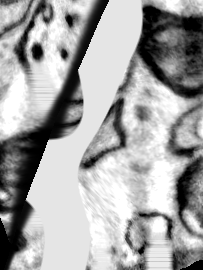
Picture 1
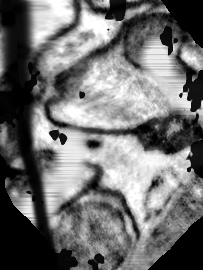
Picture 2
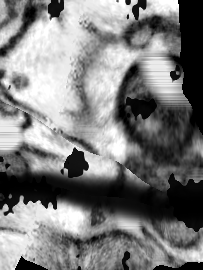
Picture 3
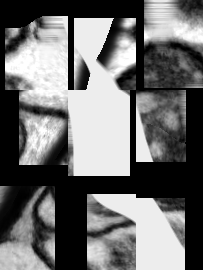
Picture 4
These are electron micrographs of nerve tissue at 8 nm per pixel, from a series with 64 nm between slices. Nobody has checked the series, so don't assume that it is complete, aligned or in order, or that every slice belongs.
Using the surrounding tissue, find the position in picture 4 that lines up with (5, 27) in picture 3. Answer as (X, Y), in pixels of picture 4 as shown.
(12, 39)

